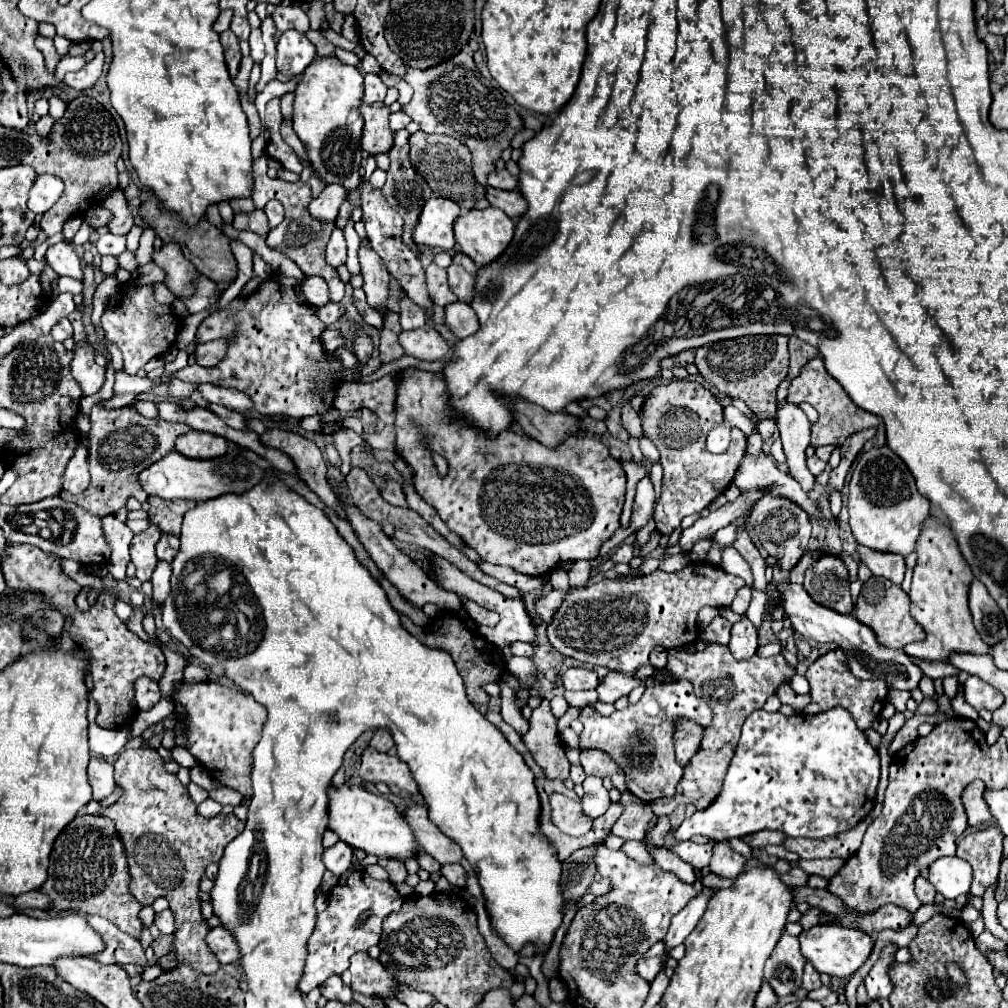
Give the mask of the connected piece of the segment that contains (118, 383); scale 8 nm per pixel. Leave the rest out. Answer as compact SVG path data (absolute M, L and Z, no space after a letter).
M119 369L115 371L115 395L121 395L121 393L133 393L133 395L141 395L145 391L151 389L151 381L147 379L141 379L137 375L129 375L125 369Z

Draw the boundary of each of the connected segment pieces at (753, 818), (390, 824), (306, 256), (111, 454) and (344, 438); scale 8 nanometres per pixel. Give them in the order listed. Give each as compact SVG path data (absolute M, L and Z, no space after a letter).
M763 709L751 713L743 723L743 735L729 765L723 791L703 813L695 813L675 829L675 841L689 841L693 835L705 835L711 841L745 837L763 829L783 831L787 837L825 839L849 831L865 819L875 801L879 783L879 753L857 729L855 721L845 709L829 709L819 715L791 715L767 713Z
M343 783L341 787L329 787L329 829L339 835L341 841L351 845L353 849L363 849L375 857L399 857L401 861L415 857L415 835L403 815L395 809L395 805L379 793L371 793L363 787Z
M261 155L253 163L253 177L255 177L255 193L252 193L252 200L255 208L264 209L269 199L277 199L277 201L281 201L281 205L285 209L285 219L281 225L277 225L275 229L269 231L267 245L273 249L279 249L281 253L291 257L305 275L319 275L319 277L327 279L327 283L331 287L331 301L341 301L343 293L345 293L345 285L341 283L337 271L325 261L325 247L335 229L335 223L323 223L309 215L307 205L311 201L311 187L303 181L287 183L281 179L271 179L267 175L267 155Z
M95 405L91 409L89 431L91 485L83 493L71 495L69 501L75 501L77 505L81 505L97 517L117 515L119 509L127 505L129 497L135 497L139 503L145 503L147 493L143 493L139 473L163 459L173 449L175 439L187 431L191 431L191 427L185 423L161 421L159 417L147 419L135 407L105 409L101 405Z
M343 429L343 431L335 433L333 437L335 437L335 447L337 447L339 455L341 455L341 475L347 477L347 473L351 470L351 447L353 445L362 445L363 439L351 429L349 431Z

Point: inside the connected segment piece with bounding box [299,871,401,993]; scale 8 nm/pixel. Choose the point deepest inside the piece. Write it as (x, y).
(352, 921)

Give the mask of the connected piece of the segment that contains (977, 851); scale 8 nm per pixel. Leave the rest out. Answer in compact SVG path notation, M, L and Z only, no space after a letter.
M983 827L959 839L957 855L965 859L973 869L973 895L983 895L985 889L997 881L1003 837L1005 835L999 827Z

